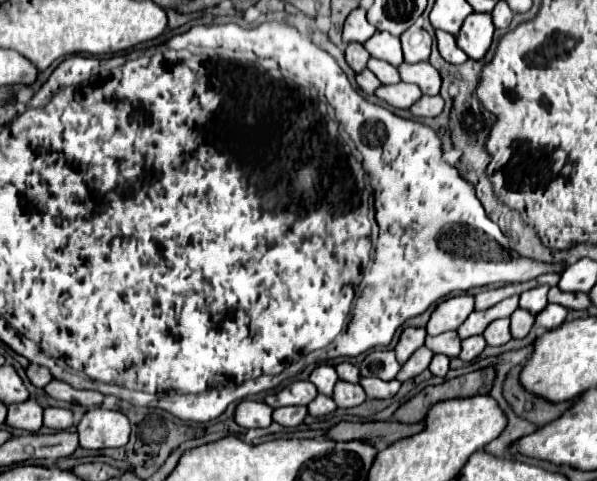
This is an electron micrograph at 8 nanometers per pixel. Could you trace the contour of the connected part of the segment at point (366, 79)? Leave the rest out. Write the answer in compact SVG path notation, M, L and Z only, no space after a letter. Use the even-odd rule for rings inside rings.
M365 69L365 73L359 73L357 75L357 83L359 83L359 87L365 91L365 93L375 93L383 83L381 81L377 81L377 77L369 71L369 69Z

